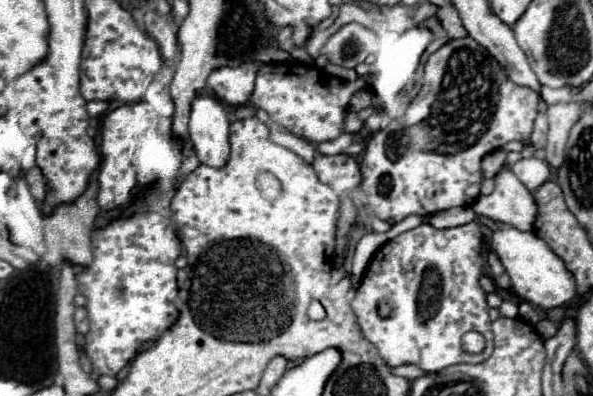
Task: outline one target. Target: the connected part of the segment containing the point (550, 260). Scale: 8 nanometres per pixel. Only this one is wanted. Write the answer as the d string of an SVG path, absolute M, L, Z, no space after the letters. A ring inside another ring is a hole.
M504 225L502 229L492 233L488 245L490 245L490 251L494 251L502 261L510 277L512 289L518 297L542 309L560 307L574 297L576 289L574 289L572 275L564 269L564 263L548 249L548 245L540 241L540 237L536 237L532 231L520 231L516 227Z

